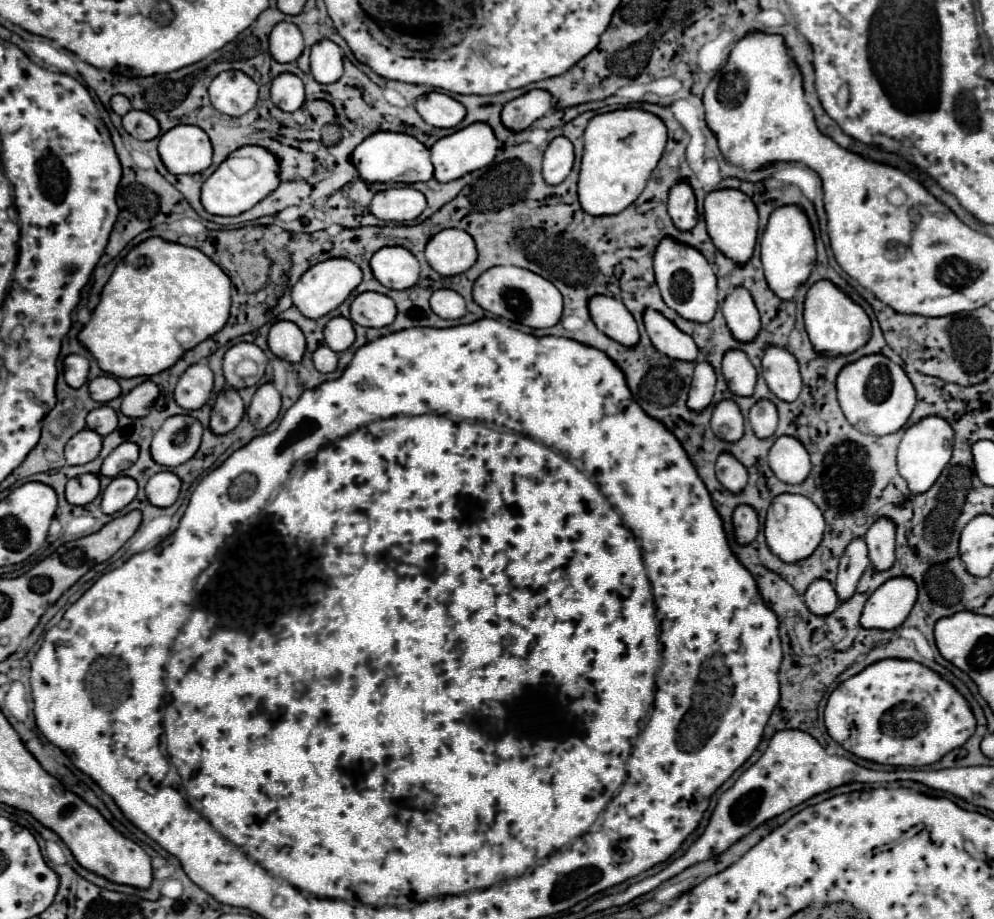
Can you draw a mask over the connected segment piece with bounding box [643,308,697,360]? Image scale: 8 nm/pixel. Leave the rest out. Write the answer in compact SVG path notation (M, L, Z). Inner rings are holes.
M645 308L643 312L643 324L645 330L653 342L653 346L675 360L695 360L697 358L697 346L689 334L681 332L671 320L667 320L661 312L653 308Z

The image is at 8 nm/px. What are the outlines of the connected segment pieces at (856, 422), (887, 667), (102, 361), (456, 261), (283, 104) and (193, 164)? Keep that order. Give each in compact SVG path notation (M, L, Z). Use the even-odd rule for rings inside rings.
M867 354L837 374L837 398L845 418L865 434L885 436L905 426L915 406L915 388L905 370L885 354Z
M901 658L869 664L835 688L825 706L829 736L851 754L891 766L925 766L963 746L977 728L969 702L931 668Z
M147 238L145 242L133 246L117 264L109 282L103 286L91 320L83 326L77 338L93 354L103 372L119 378L153 376L173 366L173 362L177 362L177 358L181 358L181 354L185 354L189 348L217 334L217 330L221 330L229 318L229 306L231 280L209 256L197 248L167 242L163 238ZM181 330L185 330L185 344L179 342Z
M445 228L429 238L425 258L439 274L455 276L473 266L477 260L477 250L473 238L465 230Z
M279 74L271 84L271 100L277 108L285 112L293 112L301 108L305 94L303 94L303 82L295 74Z
M181 124L159 138L159 154L171 174L197 174L211 166L211 140L199 126Z

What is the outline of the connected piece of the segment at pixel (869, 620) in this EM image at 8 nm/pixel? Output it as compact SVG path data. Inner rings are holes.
M895 576L883 582L867 600L861 626L893 630L903 624L917 600L917 582L911 576Z

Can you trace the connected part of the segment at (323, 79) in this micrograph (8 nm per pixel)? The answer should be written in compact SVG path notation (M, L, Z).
M321 40L311 48L311 74L321 84L333 84L343 74L341 48L331 40Z

